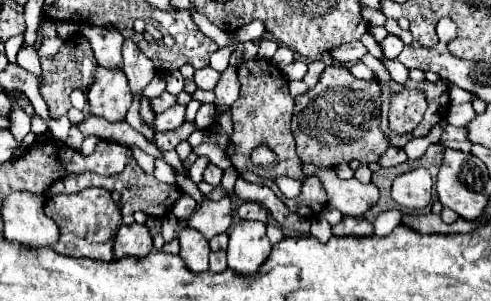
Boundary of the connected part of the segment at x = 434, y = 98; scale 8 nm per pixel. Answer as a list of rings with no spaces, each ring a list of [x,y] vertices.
[[[438,81],[436,85],[432,85],[428,93],[430,93],[428,95],[428,109],[426,109],[424,119],[420,121],[420,125],[414,131],[410,131],[406,135],[394,133],[396,135],[396,139],[392,141],[394,147],[404,147],[410,139],[428,135],[430,127],[436,125],[436,123],[440,123],[446,117],[446,111],[448,111],[448,85],[446,85],[446,81]]]

